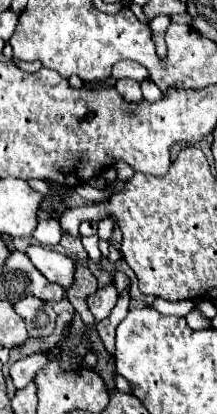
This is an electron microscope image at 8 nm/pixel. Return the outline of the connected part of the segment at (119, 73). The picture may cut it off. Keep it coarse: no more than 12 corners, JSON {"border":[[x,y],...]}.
{"border":[[120,60],[112,76],[142,82],[148,70],[134,60]]}

